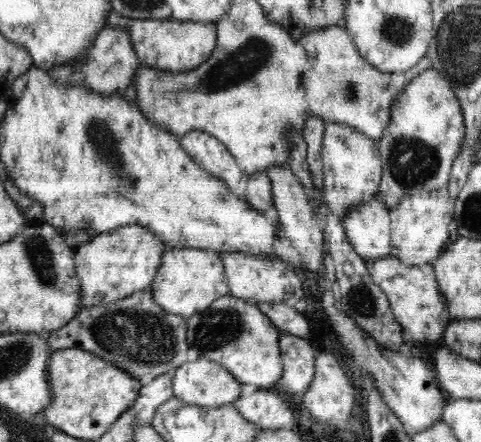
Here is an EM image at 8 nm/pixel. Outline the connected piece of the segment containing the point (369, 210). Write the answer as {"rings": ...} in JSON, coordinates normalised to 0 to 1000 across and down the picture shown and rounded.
{"rings":[[[778,448],[736,464],[707,502],[736,568],[757,588],[813,577],[813,495],[798,459]]]}

